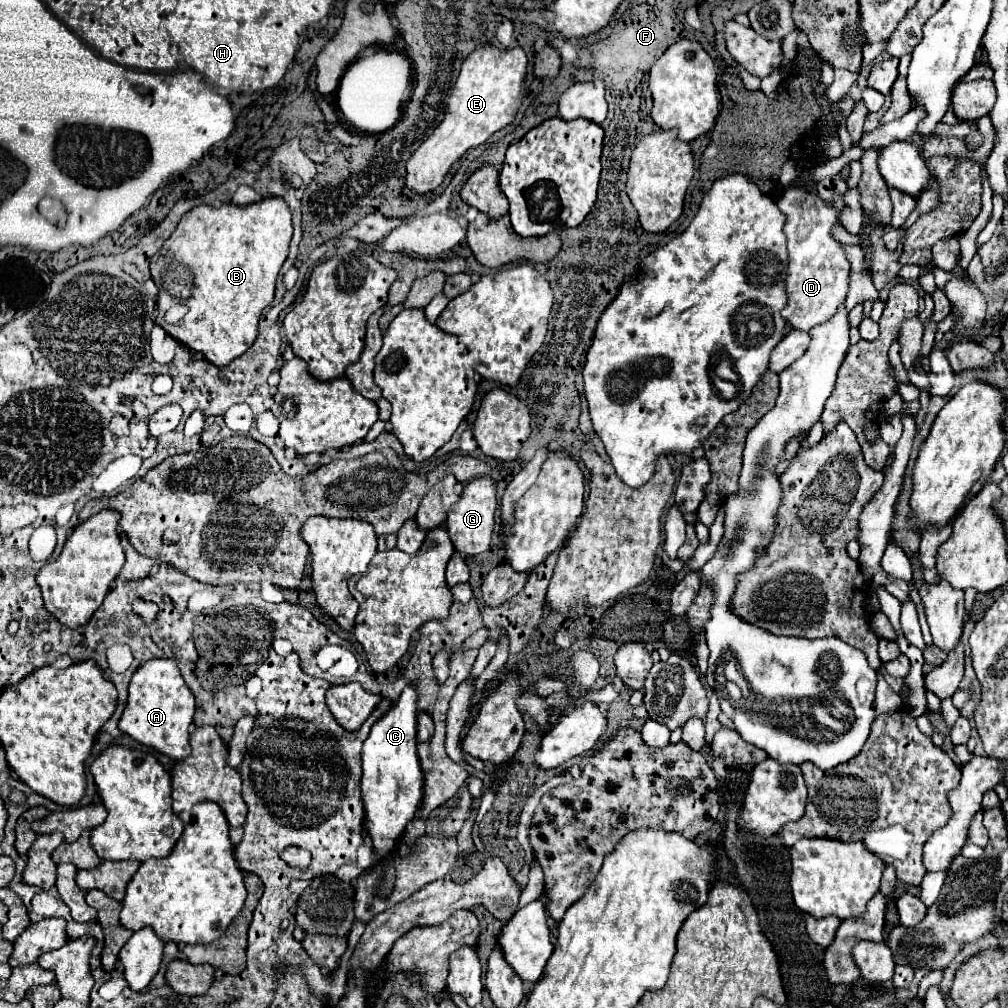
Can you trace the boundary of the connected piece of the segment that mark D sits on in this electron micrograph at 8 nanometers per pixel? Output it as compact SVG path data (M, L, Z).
M800 186L788 188L778 198L778 208L786 214L784 234L788 238L788 306L784 308L784 318L798 330L810 330L826 320L830 320L838 308L846 302L850 290L850 262L844 252L844 244L832 236L836 224L842 222L846 212L846 202L836 194L826 202L818 192L804 190Z

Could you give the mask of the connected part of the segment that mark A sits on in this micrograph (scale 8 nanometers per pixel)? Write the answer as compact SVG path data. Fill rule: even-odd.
M148 660L130 680L128 704L118 728L140 744L156 748L174 760L182 760L190 754L190 724L194 722L194 712L196 698L184 684L176 660Z

